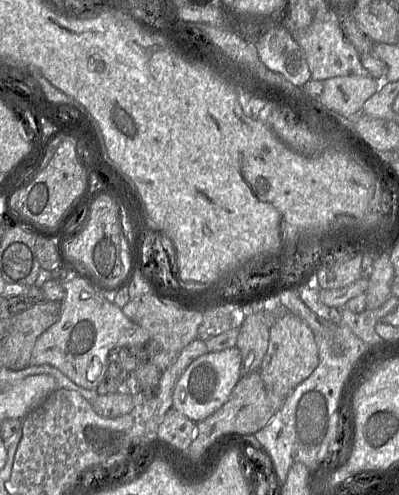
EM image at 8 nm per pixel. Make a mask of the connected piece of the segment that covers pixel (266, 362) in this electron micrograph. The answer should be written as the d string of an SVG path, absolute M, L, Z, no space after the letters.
M286 313L277 317L269 329L269 334L268 349L259 367L259 373L269 390L278 397L287 398L318 365L318 348L314 333L301 318Z

